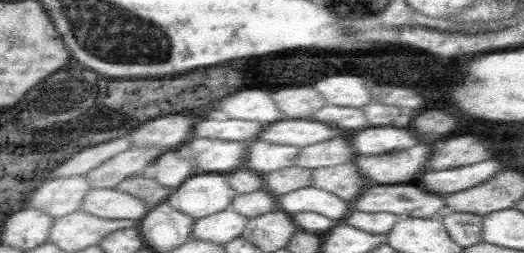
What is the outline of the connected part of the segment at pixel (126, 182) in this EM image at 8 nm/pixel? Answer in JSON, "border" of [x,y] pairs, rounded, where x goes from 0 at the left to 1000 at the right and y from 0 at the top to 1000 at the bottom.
{"border":[[[273,692],[233,708],[218,747],[267,787],[282,830],[290,830],[302,802],[317,794],[317,779],[330,763],[330,747],[311,739],[290,704],[275,704]]]}

